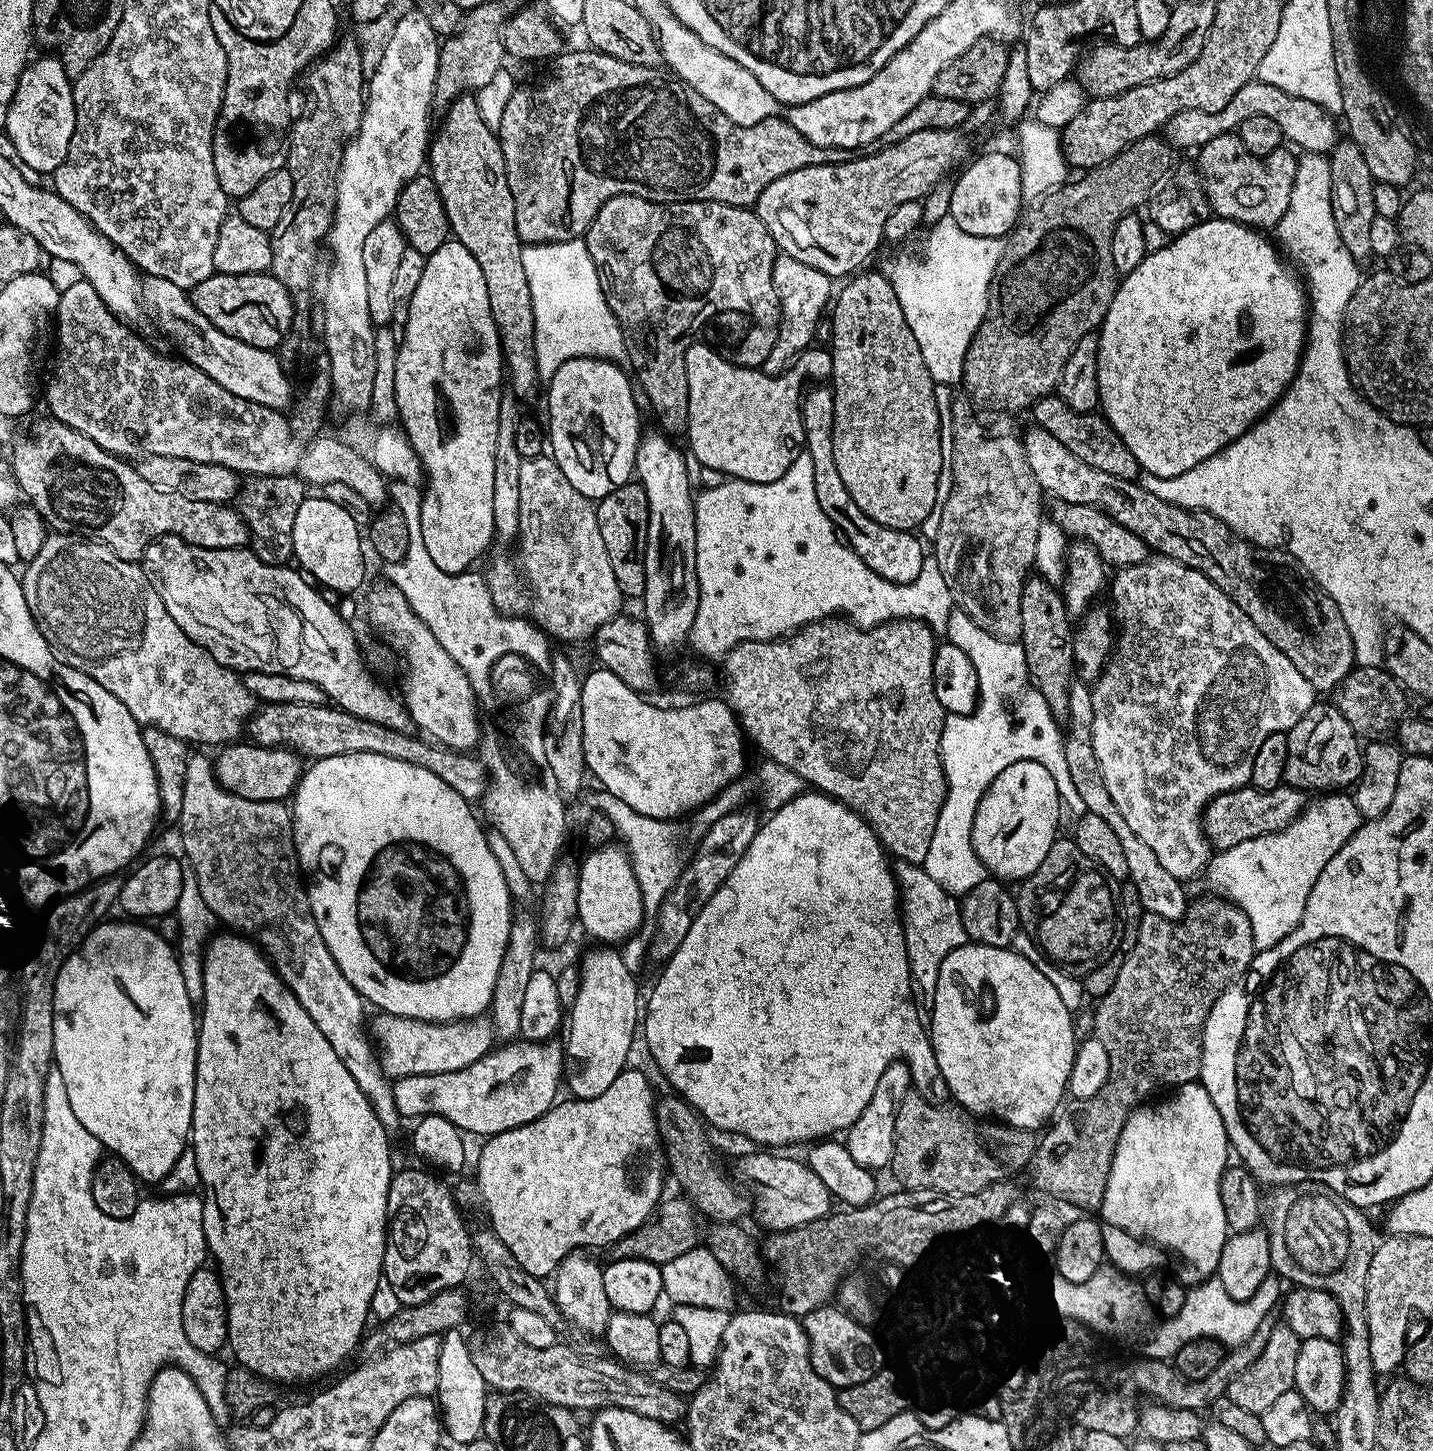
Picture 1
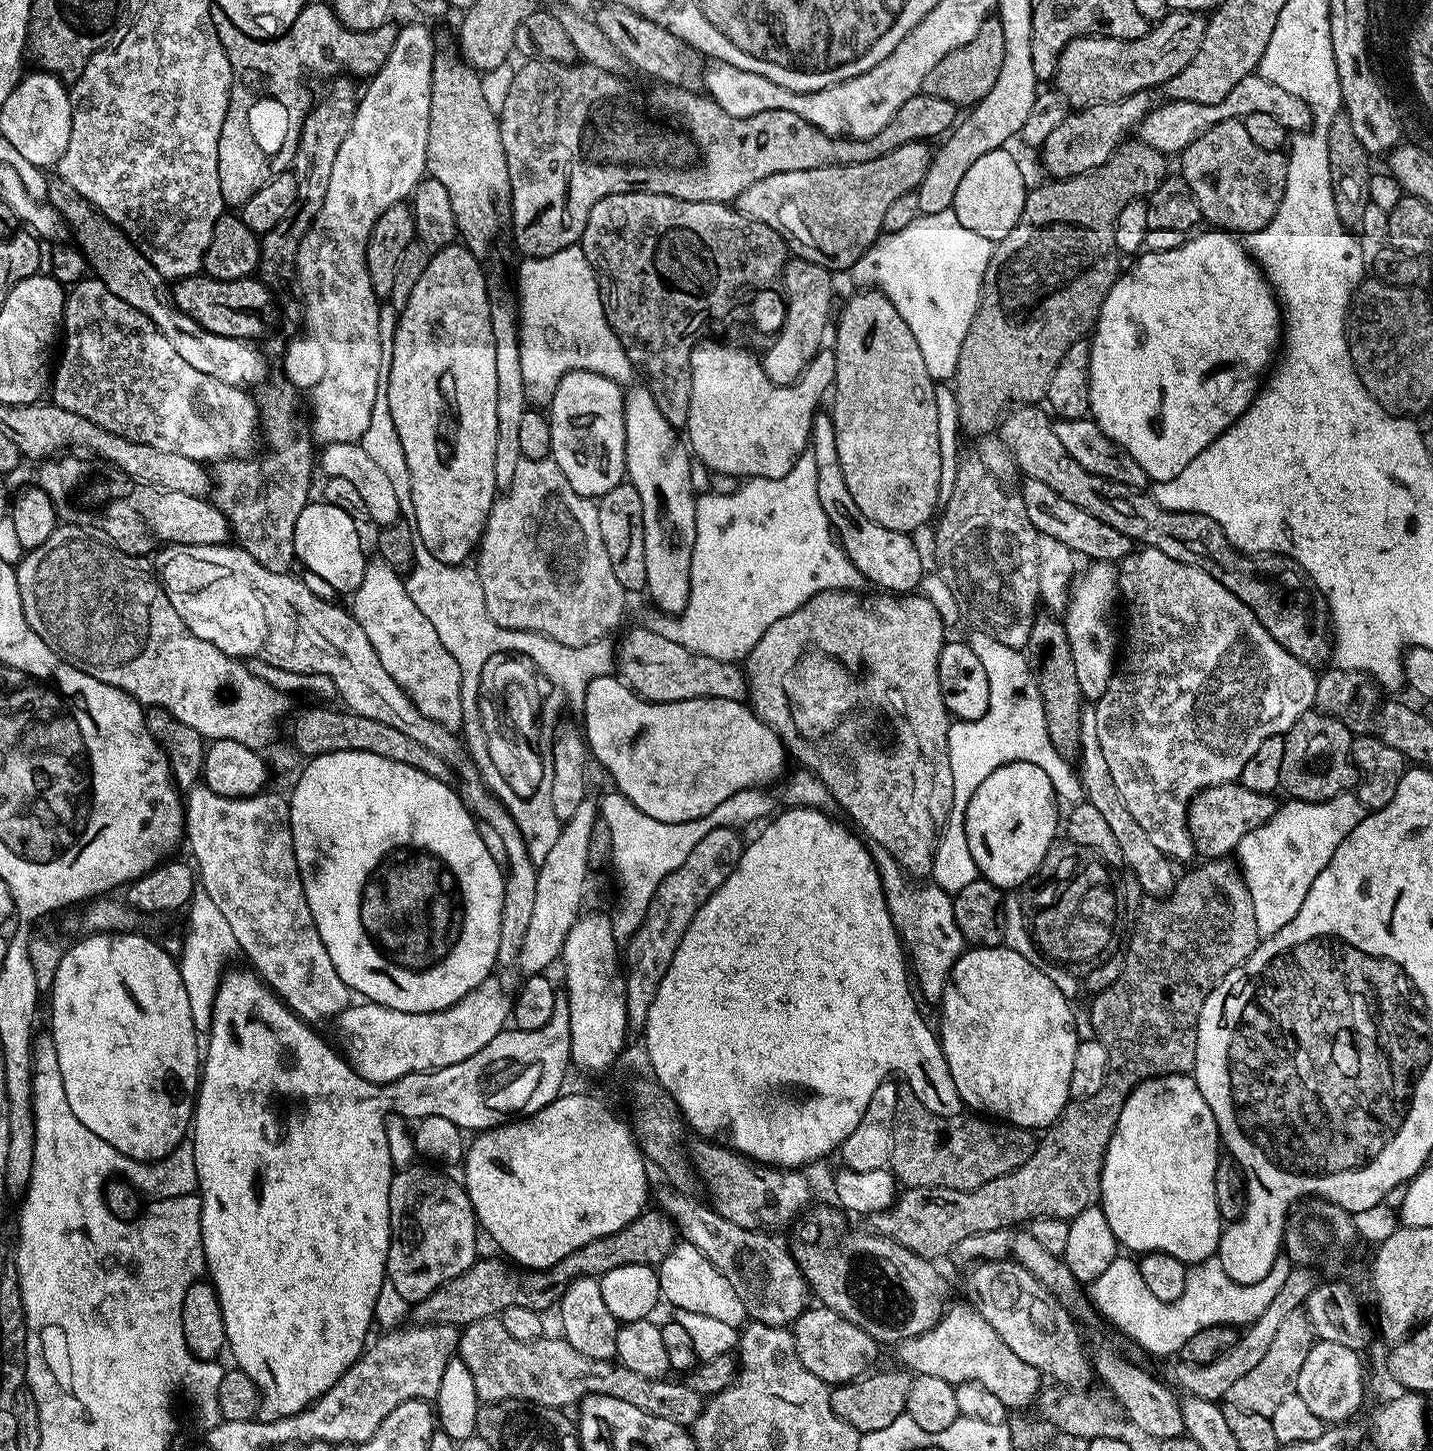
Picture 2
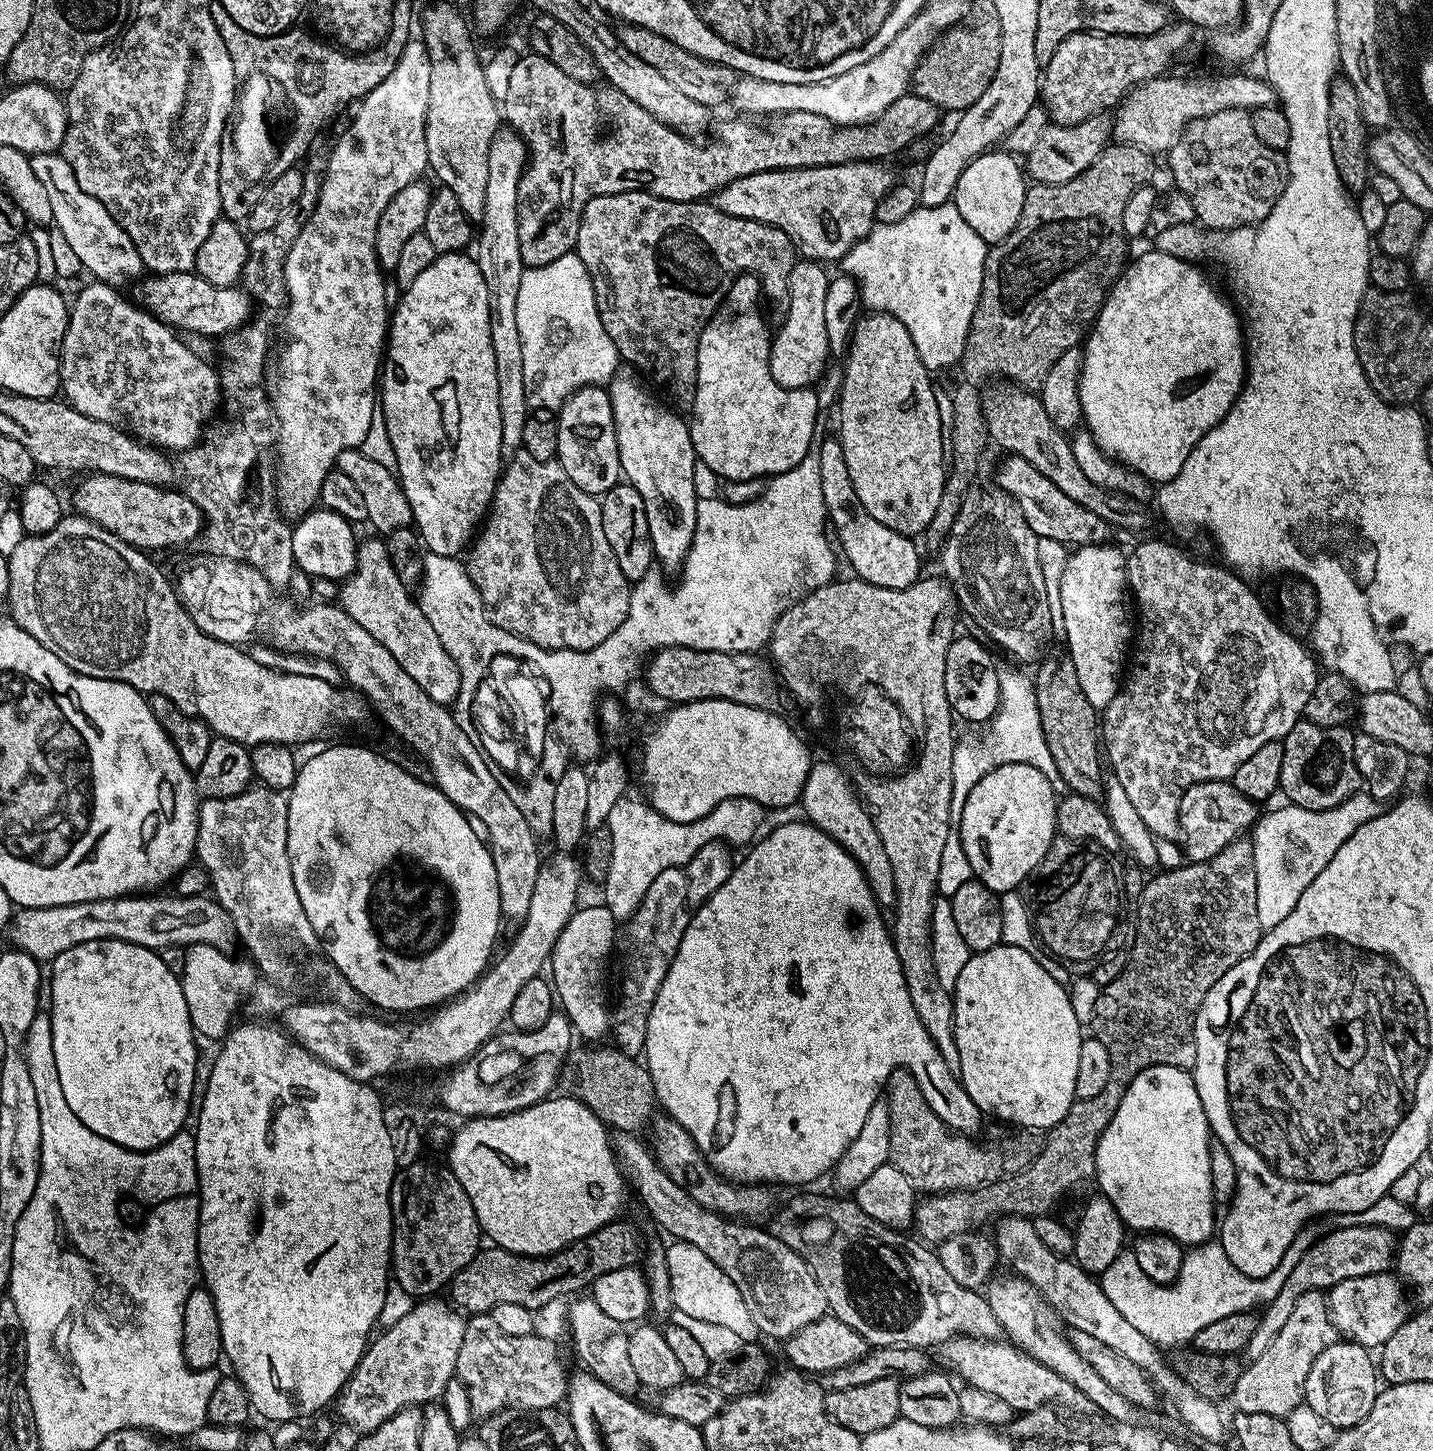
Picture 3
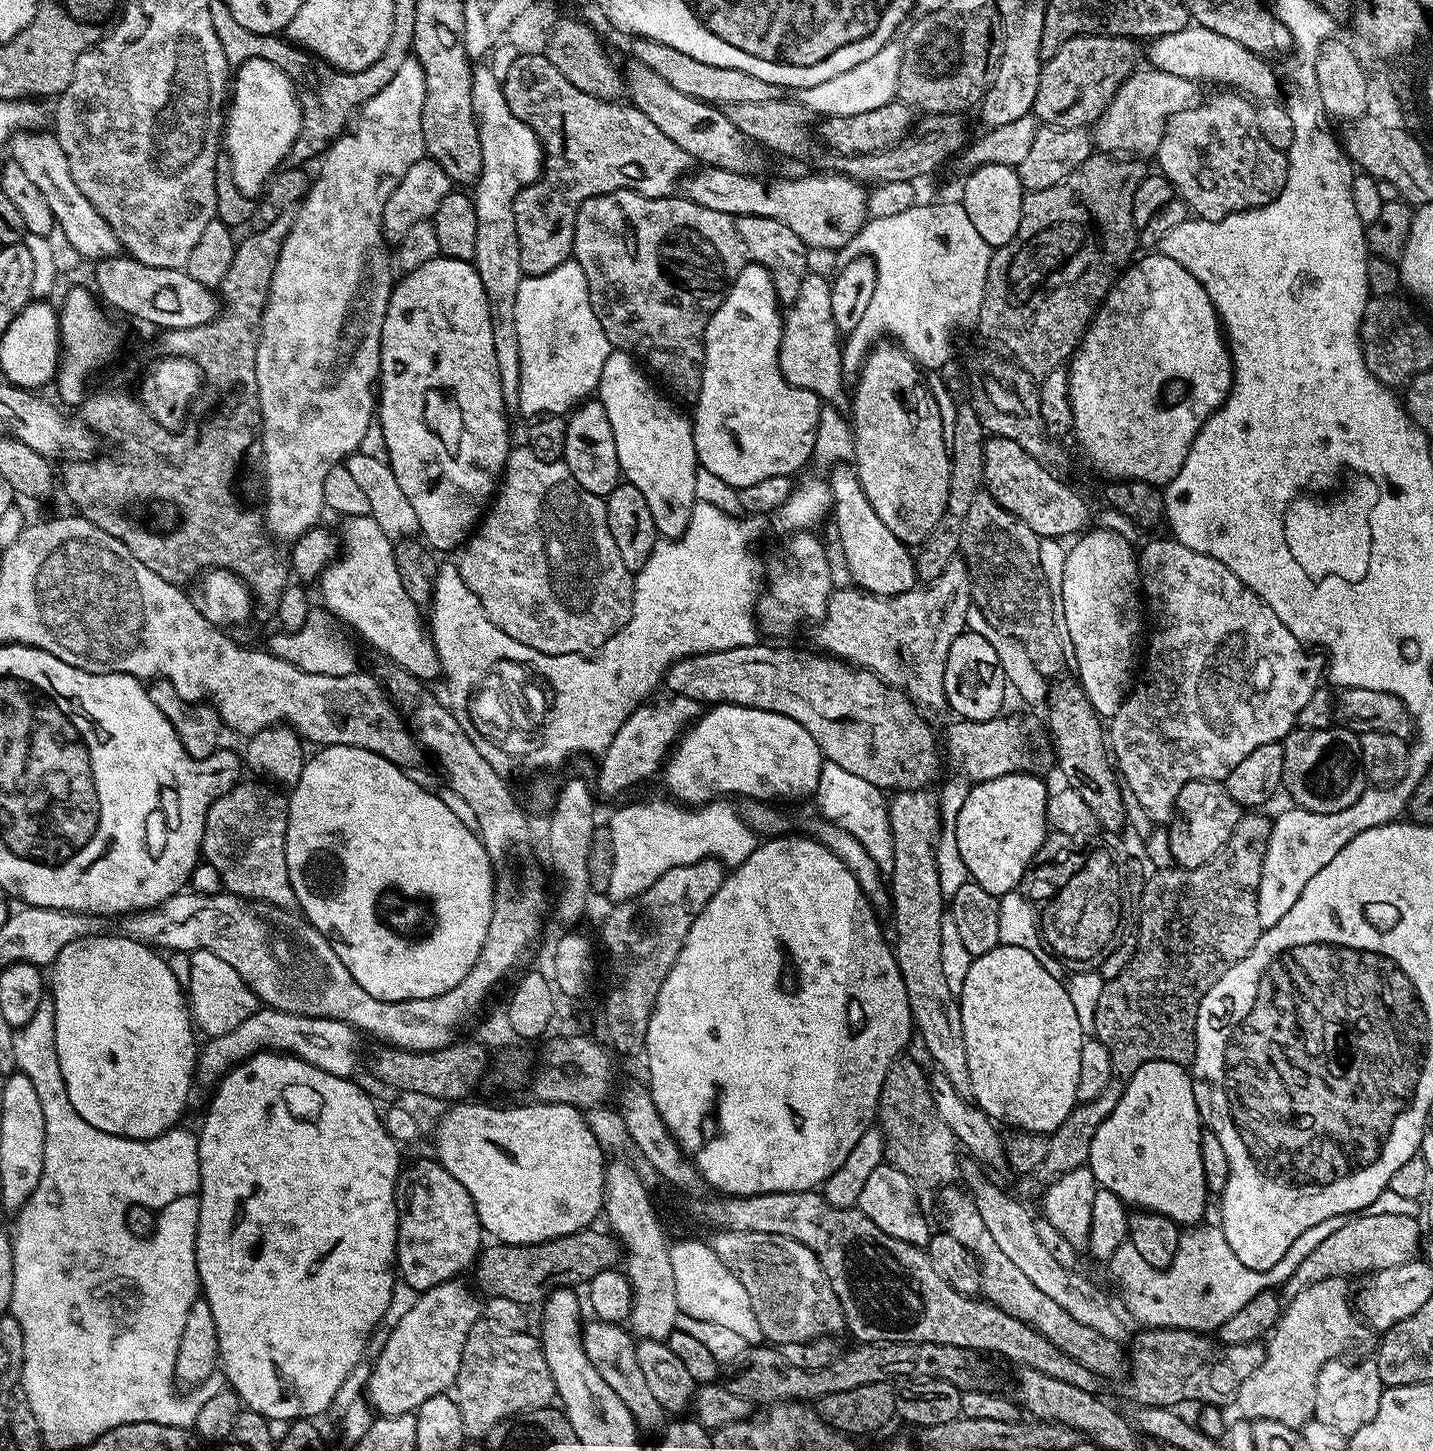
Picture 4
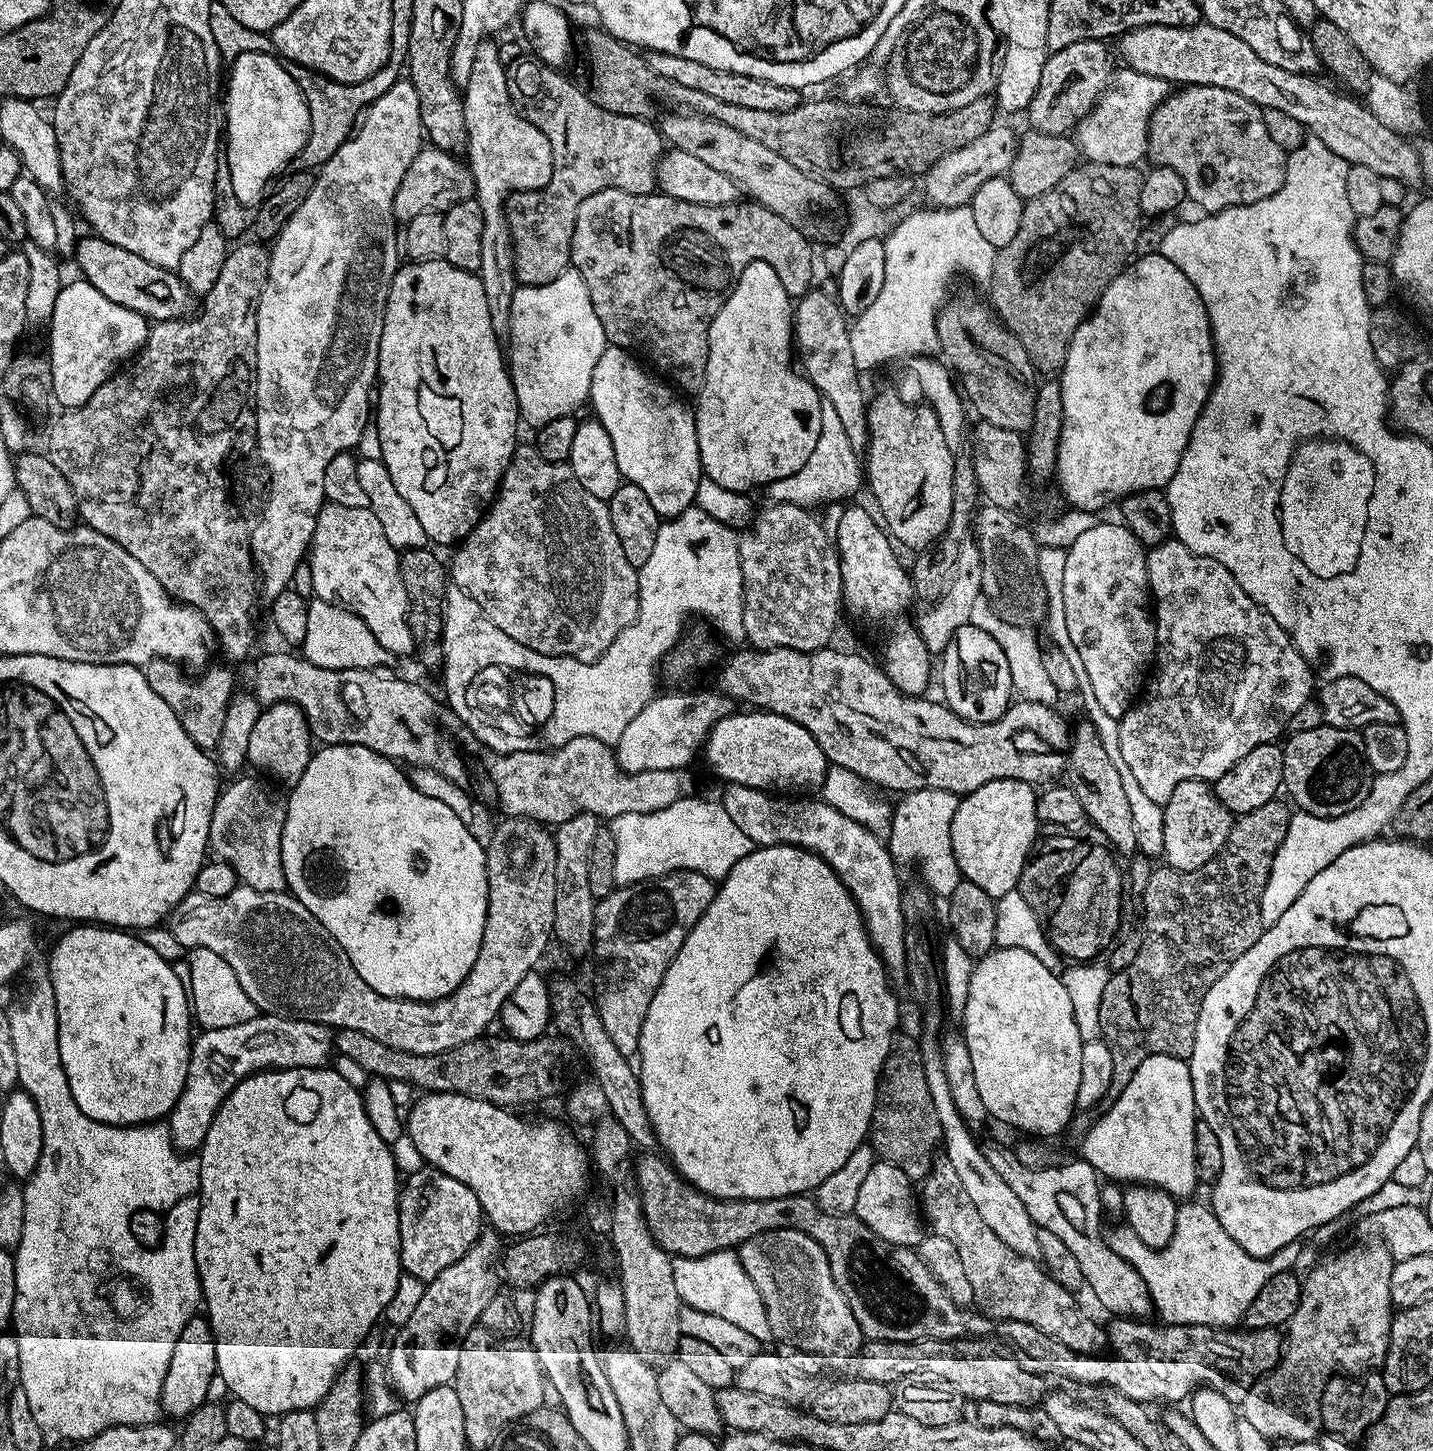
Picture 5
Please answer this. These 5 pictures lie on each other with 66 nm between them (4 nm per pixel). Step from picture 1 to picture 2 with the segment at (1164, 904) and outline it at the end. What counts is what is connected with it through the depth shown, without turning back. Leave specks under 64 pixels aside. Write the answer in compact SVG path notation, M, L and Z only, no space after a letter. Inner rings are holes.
M1085 707L1080 715L1080 750L1078 753L1078 771L1080 774L1080 785L1084 787L1084 795L1087 803L1092 804L1106 818L1110 831L1118 842L1118 847L1122 849L1123 867L1132 871L1132 876L1148 891L1154 898L1165 897L1172 890L1172 885L1176 882L1177 873L1172 873L1173 861L1169 860L1154 842L1146 835L1146 830L1134 822L1134 814L1126 810L1126 802L1122 802L1122 794L1118 794L1118 786L1114 786L1114 778L1106 763L1106 758L1102 755L1102 746L1098 746L1098 726L1096 725L1095 707Z

